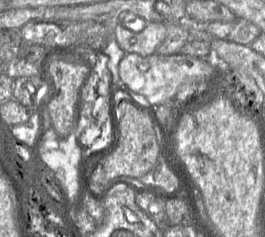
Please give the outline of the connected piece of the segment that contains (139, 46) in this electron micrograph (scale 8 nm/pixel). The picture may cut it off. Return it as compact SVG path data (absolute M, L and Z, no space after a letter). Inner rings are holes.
M147 22L141 32L133 32L120 23L114 29L114 36L126 53L150 56L168 35L169 25L164 22Z

